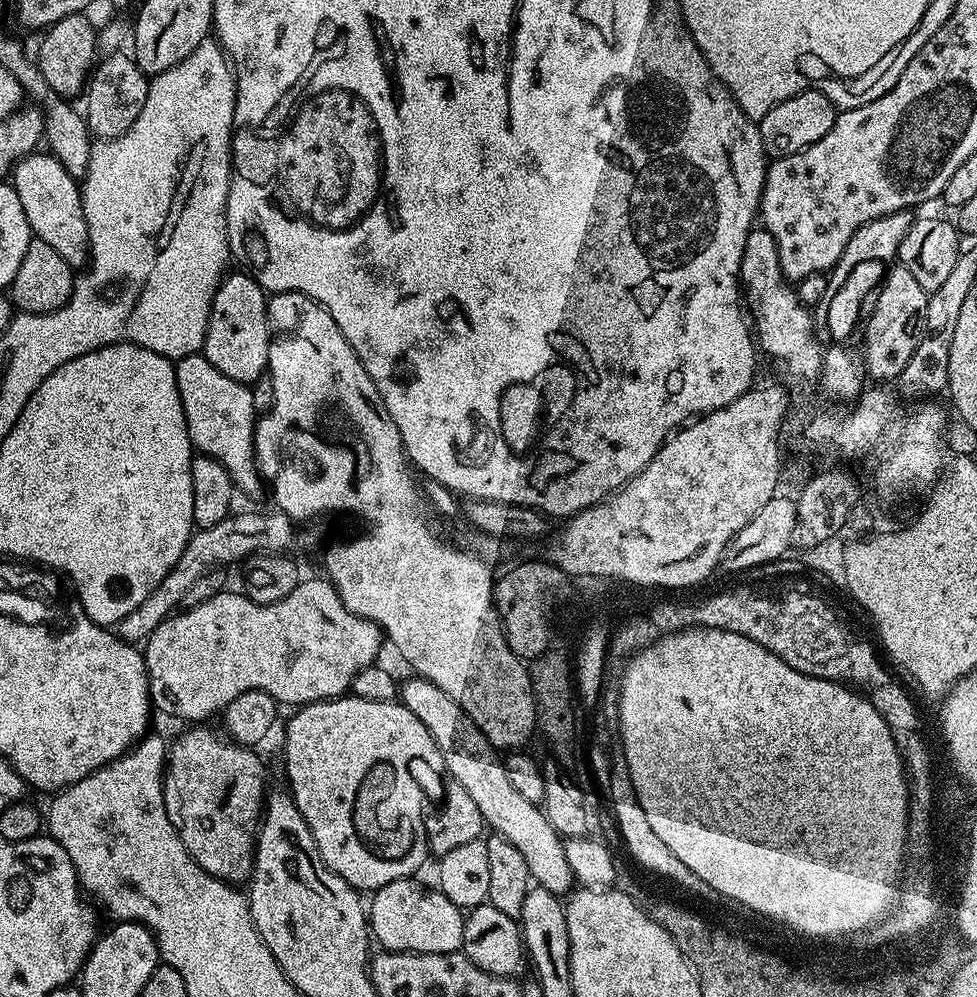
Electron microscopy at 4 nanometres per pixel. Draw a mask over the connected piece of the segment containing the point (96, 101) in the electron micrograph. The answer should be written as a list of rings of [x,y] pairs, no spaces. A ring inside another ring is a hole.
[[[124,50],[107,53],[95,65],[86,85],[88,131],[97,141],[113,140],[126,134],[126,130],[130,130],[130,126],[134,126],[134,118],[138,118],[142,106],[146,106],[149,77],[145,76],[136,64],[135,55],[128,53],[127,56],[126,53],[127,51]]]

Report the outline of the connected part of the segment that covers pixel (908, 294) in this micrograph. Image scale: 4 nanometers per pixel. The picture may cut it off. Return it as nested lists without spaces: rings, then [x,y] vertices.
[[[896,262],[887,269],[874,300],[875,298],[876,305],[872,308],[872,317],[864,328],[864,365],[868,367],[868,375],[873,381],[892,382],[902,374],[906,362],[910,362],[910,354],[918,350],[918,342],[922,338],[926,322],[928,292],[918,286],[918,281],[910,275],[906,266]]]

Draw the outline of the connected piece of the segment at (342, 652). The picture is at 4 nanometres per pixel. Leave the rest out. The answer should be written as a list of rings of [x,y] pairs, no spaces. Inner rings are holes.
[[[327,578],[319,579],[301,579],[298,587],[290,590],[290,594],[286,594],[286,598],[282,598],[273,604],[255,604],[252,599],[241,594],[239,591],[236,591],[236,593],[231,592],[231,590],[225,590],[198,606],[187,610],[180,610],[173,615],[167,616],[162,622],[162,626],[158,626],[158,630],[154,630],[154,634],[150,634],[148,639],[143,641],[142,644],[144,661],[146,662],[146,670],[148,671],[148,689],[152,694],[153,709],[157,713],[165,712],[166,715],[173,716],[176,720],[208,722],[211,721],[208,719],[215,712],[216,715],[223,713],[228,704],[234,702],[234,698],[238,698],[238,694],[246,694],[250,690],[262,690],[266,694],[270,694],[281,705],[292,704],[291,706],[313,704],[319,700],[335,700],[337,696],[345,695],[351,689],[356,675],[366,666],[377,663],[378,657],[376,655],[380,652],[382,633],[379,624],[375,624],[372,620],[367,620],[350,610],[346,610],[346,606],[339,594],[336,593],[336,587],[333,586],[331,580]]]

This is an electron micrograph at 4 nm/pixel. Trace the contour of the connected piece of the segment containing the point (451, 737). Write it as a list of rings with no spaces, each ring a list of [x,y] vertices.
[[[413,675],[411,679],[399,685],[399,703],[404,704],[406,710],[410,710],[410,714],[414,714],[422,726],[426,726],[426,730],[430,730],[430,736],[444,758],[443,771],[449,772],[447,775],[457,780],[470,793],[470,798],[474,798],[478,810],[482,810],[485,825],[495,835],[513,843],[514,850],[526,858],[532,880],[555,896],[563,897],[573,887],[572,871],[566,862],[564,840],[554,830],[554,826],[550,826],[543,807],[526,802],[526,798],[518,794],[514,782],[510,782],[510,774],[501,753],[493,748],[486,734],[478,730],[466,710],[462,710],[462,706],[458,706],[458,702],[454,702],[446,690],[434,686],[434,682],[423,676]]]

